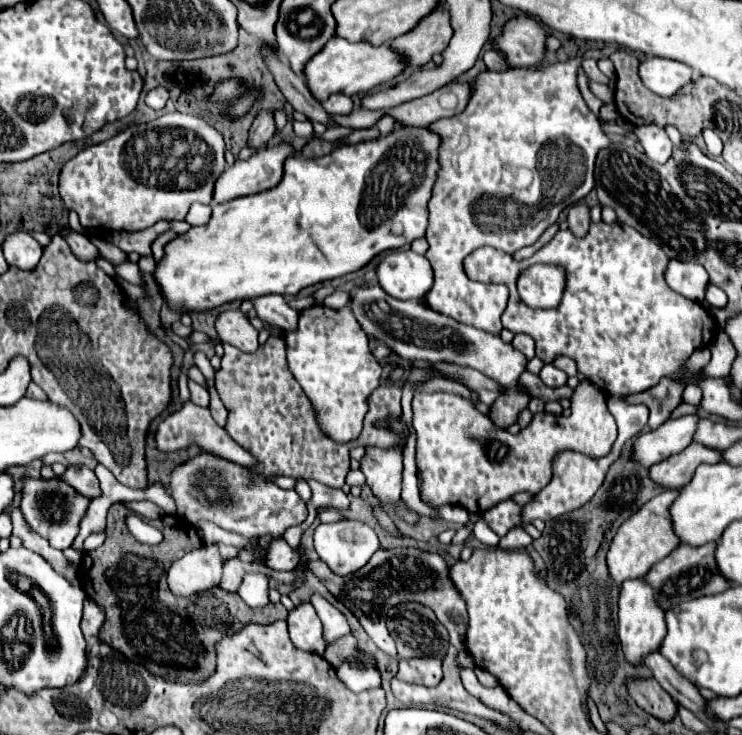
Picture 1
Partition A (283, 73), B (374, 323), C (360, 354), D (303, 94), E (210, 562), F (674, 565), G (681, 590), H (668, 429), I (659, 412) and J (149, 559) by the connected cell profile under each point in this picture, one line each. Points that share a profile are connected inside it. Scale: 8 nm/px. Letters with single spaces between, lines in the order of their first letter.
A D
B
C
E
F G
H
I
J

